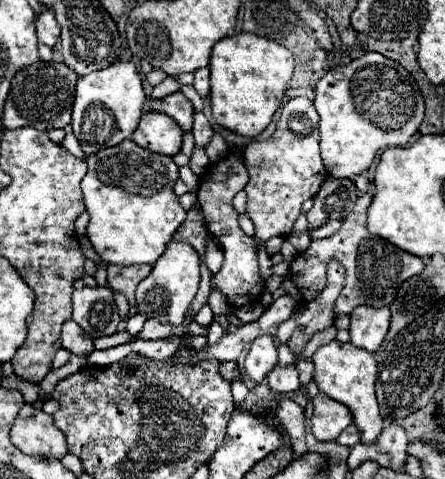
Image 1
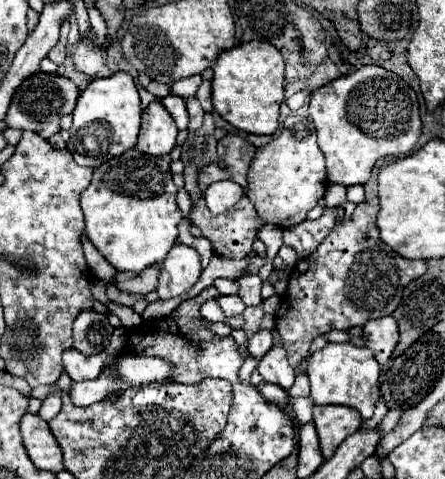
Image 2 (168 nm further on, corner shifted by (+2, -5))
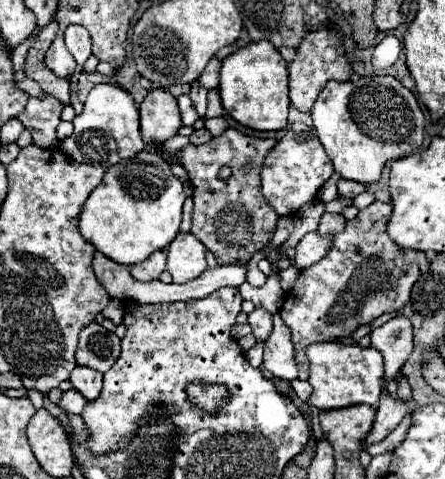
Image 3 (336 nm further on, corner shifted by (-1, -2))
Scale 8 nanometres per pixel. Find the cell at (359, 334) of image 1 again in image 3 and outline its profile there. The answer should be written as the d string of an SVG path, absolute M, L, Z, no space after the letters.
M395 315L385 325L371 331L371 347L381 351L384 361L383 391L387 393L387 383L395 379L403 363L413 351L411 323L403 315Z

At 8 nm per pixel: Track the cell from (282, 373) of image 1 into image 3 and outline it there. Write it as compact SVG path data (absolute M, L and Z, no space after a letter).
M279 313L273 315L273 333L265 341L265 359L263 367L271 371L279 379L293 381L297 379L297 367L295 367L295 353L291 343L291 331L281 319Z

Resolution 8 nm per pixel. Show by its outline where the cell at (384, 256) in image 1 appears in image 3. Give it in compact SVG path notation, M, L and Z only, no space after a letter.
M373 201L361 209L357 217L347 221L345 229L333 237L327 255L319 263L299 271L293 289L285 295L279 315L291 329L299 379L309 377L305 351L311 343L349 337L359 325L367 325L383 313L399 311L409 301L413 283L427 271L429 261L425 253L413 249L403 251L387 235L385 225L391 209L391 203L381 201Z

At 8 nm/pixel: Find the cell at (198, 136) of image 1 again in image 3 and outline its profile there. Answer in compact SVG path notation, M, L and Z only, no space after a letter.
M193 83L191 85L191 93L189 93L191 101L193 101L193 107L197 109L199 117L205 119L205 107L207 107L207 89L201 89L199 83Z

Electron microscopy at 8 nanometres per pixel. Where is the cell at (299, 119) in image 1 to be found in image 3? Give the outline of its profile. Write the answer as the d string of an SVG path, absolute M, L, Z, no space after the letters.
M293 123L289 131L277 141L277 145L269 151L261 167L261 191L267 203L281 217L293 217L303 205L317 197L319 187L333 175L333 165L325 155L319 137L313 127L305 123Z

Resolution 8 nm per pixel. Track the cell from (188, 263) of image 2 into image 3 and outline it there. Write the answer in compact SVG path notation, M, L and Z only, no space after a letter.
M179 233L167 249L167 271L171 273L173 283L187 283L191 279L197 279L207 269L207 249L191 233Z

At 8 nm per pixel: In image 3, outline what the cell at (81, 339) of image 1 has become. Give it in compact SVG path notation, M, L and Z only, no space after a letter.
M77 365L73 371L71 371L71 377L69 377L71 385L81 391L89 401L91 399L97 399L97 395L101 393L101 387L103 387L103 373L99 371L93 371L85 365Z

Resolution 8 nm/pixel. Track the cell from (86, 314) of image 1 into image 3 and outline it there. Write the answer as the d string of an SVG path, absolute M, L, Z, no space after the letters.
M93 321L81 329L79 347L75 353L79 365L87 365L95 371L105 373L117 361L119 353L121 353L119 337L107 331L103 325Z

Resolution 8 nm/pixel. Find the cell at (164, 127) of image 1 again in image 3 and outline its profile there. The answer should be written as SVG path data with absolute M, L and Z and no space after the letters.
M153 89L139 105L141 113L141 137L145 145L163 145L181 127L179 107L171 93L165 89Z

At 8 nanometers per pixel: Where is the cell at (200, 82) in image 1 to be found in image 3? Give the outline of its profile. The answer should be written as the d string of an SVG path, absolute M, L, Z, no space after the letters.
M209 89L209 105L207 105L207 117L221 117L223 105L217 89Z

